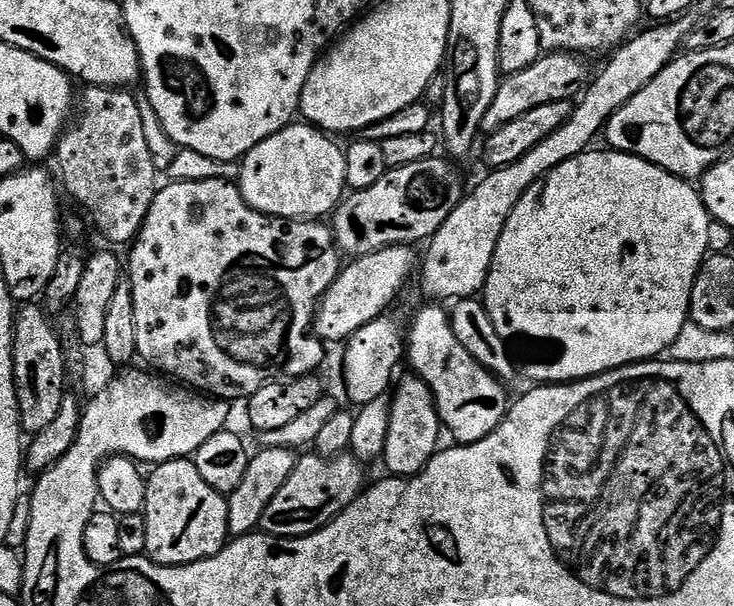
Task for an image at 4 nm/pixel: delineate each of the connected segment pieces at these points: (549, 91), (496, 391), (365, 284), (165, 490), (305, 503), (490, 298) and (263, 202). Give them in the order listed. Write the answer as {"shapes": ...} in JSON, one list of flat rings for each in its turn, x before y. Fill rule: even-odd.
{"shapes":[[[549,52,541,54,524,70,505,75,494,94,494,102,490,102,490,110,486,110,486,118,482,118,481,133,502,130,506,122,514,122,514,118,522,118,522,114,534,110,534,106,546,106,546,102,571,101,579,97,590,80,588,64,584,60,587,59,580,54]],[[428,306,432,308,424,308,412,320,412,329,406,332,406,360,412,363,411,371,420,377,429,385,432,390,433,398,438,415,440,415,441,425,453,436,457,445,473,444,482,438,490,435,495,428,504,420,510,407,510,399,508,400,508,392,503,383,497,380,491,372,487,372,472,357,470,350,466,350,466,346,462,346,462,342,458,342,458,338,452,329,452,322,447,311,443,312,443,307]],[[395,244,365,256,355,257,345,263,329,286,316,309,316,319,312,321,312,332,320,340,347,341,366,322,374,322,389,311,388,307,396,300,396,295,404,288,408,279,413,279,418,256,406,244]],[[195,459,167,460,164,464,155,465,146,476,146,494,142,515,146,522,146,555,154,564,175,566,193,564,211,556,217,556,229,543,228,501,225,493,214,490,202,474,198,474]],[[316,454,301,455,296,468,286,478,286,486,274,494,274,498,266,506,260,516,259,531,270,536,309,536,322,526,326,526,350,502,360,497,366,487,364,480,365,465,351,454,335,456,332,459,321,459]],[[589,150,570,158,570,162,562,162,562,166,554,166,554,170,534,182,534,186,530,186,530,190,518,198,518,206,514,206,514,214,510,214,502,230,502,238,498,238,498,250,494,250,494,262,482,293,486,310,494,322,494,330,498,330,498,334,513,345,520,344,528,359,528,376,540,386,586,380,589,376,599,376,601,372,638,364,667,353,682,328,690,321,696,275,704,265,704,257,710,252,708,243,712,240,714,221,708,215,699,191,689,181,670,174,665,168,659,168,640,156,631,156,629,152,596,151]],[[293,122,278,134,258,142,239,161,238,187,244,201,262,214,281,216,283,220,311,220,335,212,336,205,346,196,346,158,345,149,332,140,335,139,329,133,307,122]]]}

